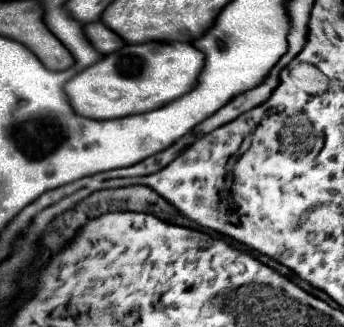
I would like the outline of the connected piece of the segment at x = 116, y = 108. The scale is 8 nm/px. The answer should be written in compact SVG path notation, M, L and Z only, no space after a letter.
M148 42L128 44L122 50L104 56L100 62L88 66L64 86L72 108L78 114L96 120L124 118L128 114L142 114L156 110L192 90L204 68L204 54L188 42Z

